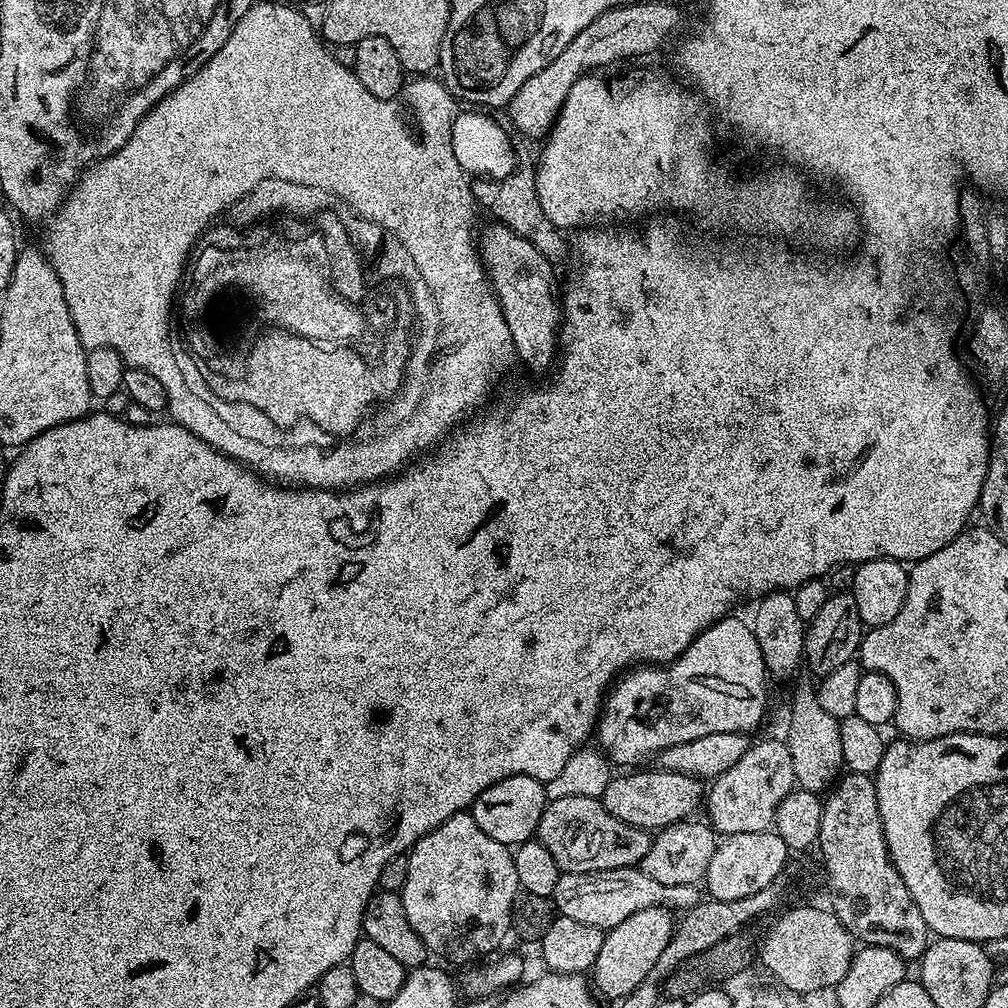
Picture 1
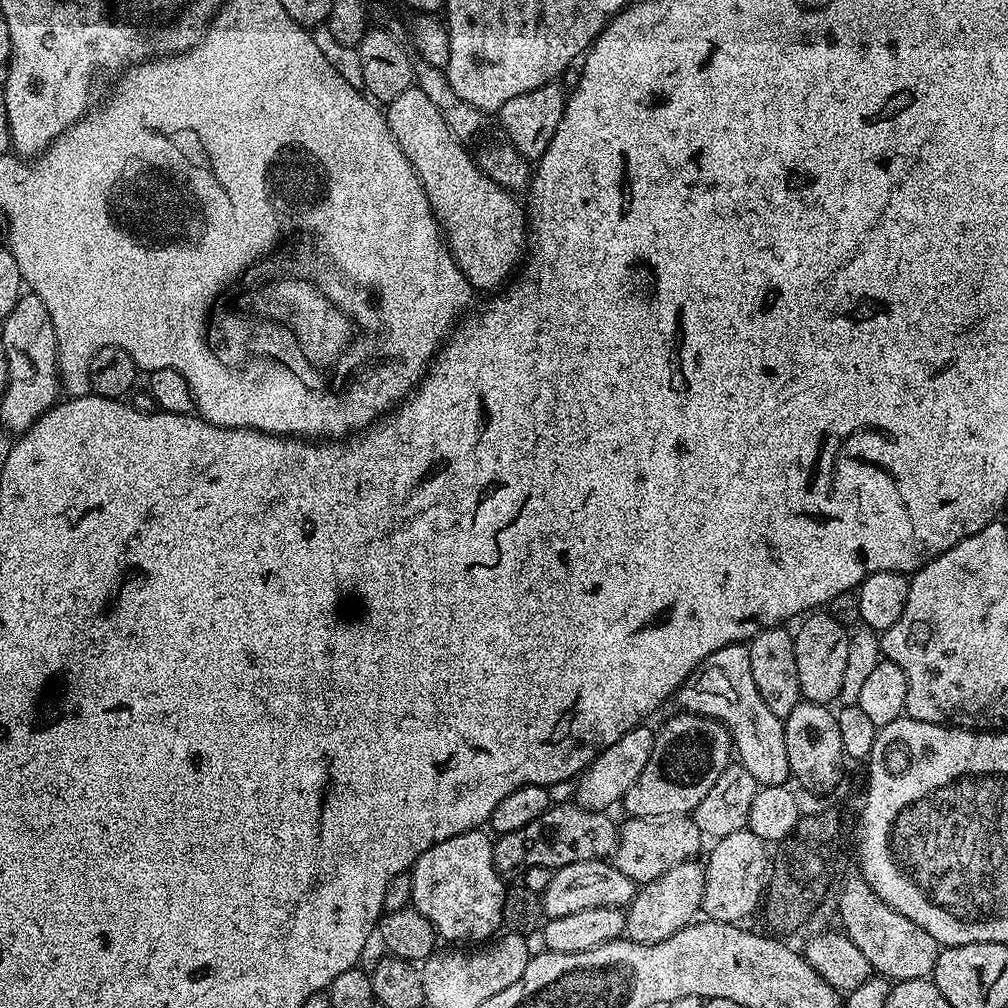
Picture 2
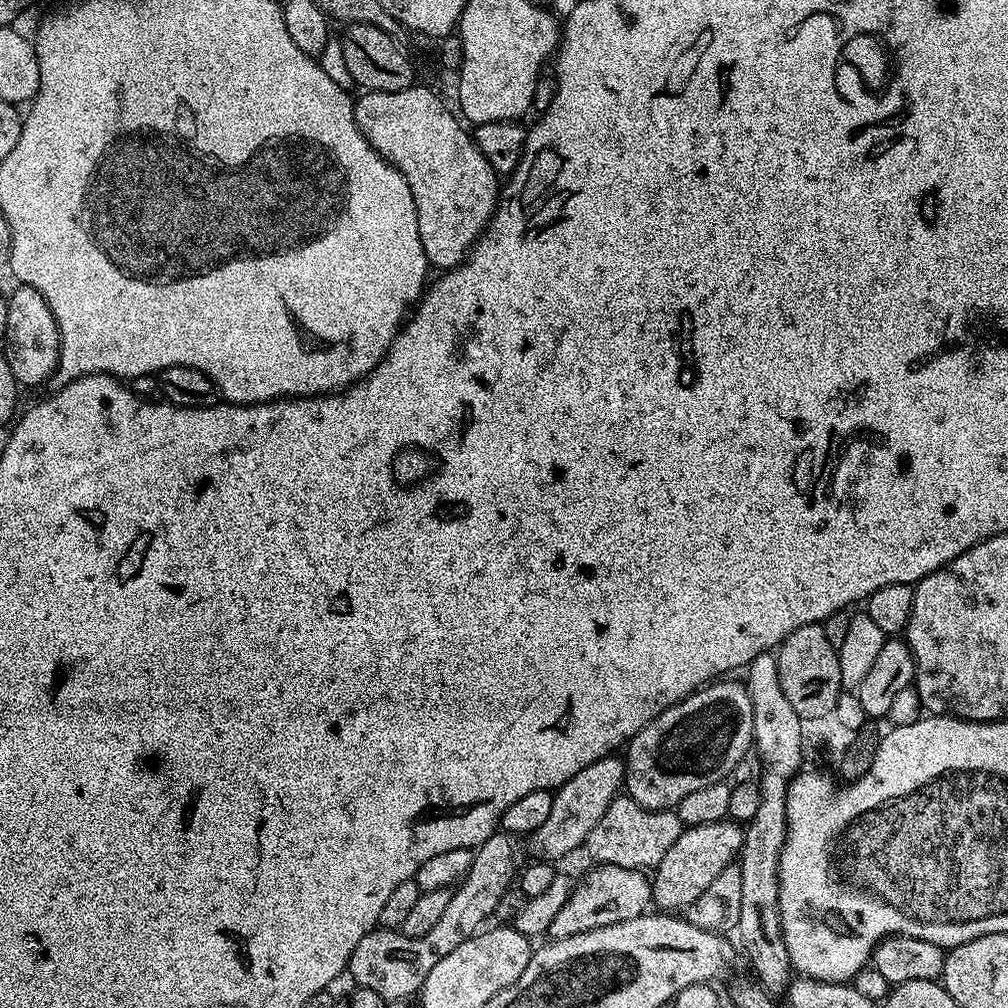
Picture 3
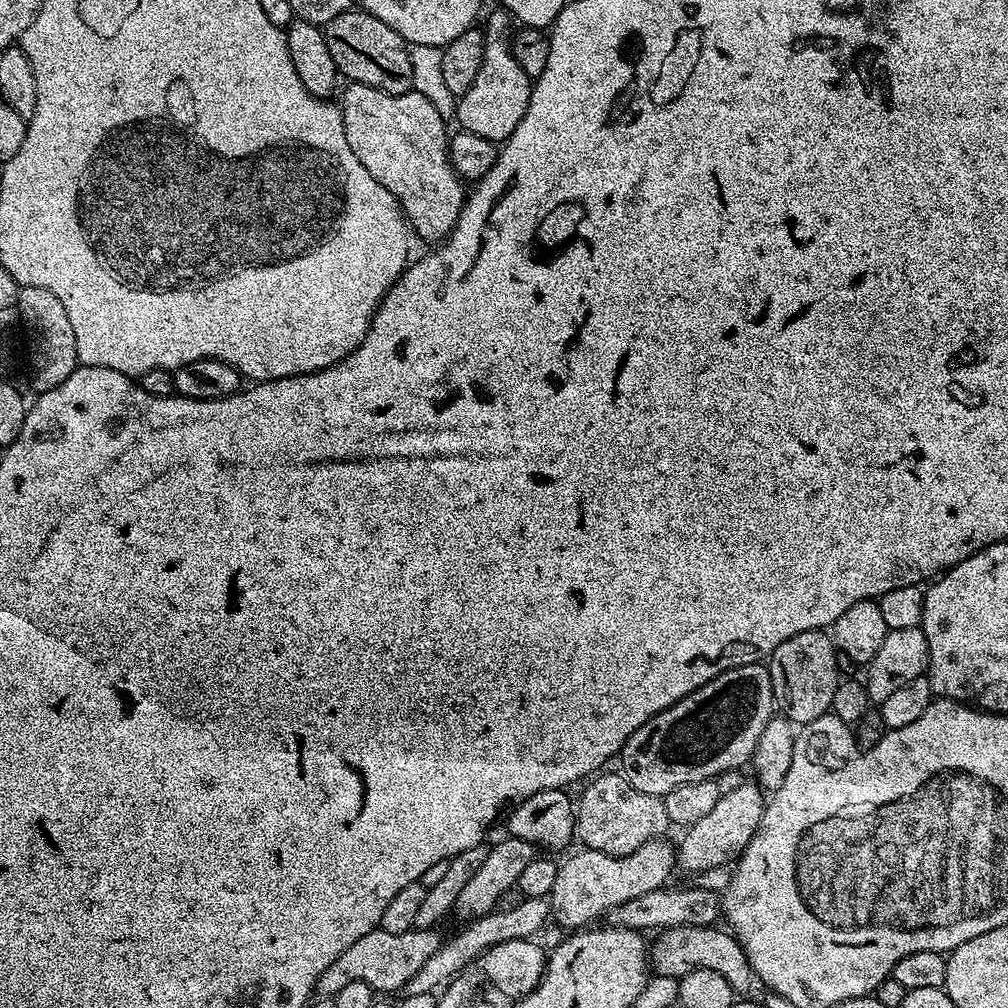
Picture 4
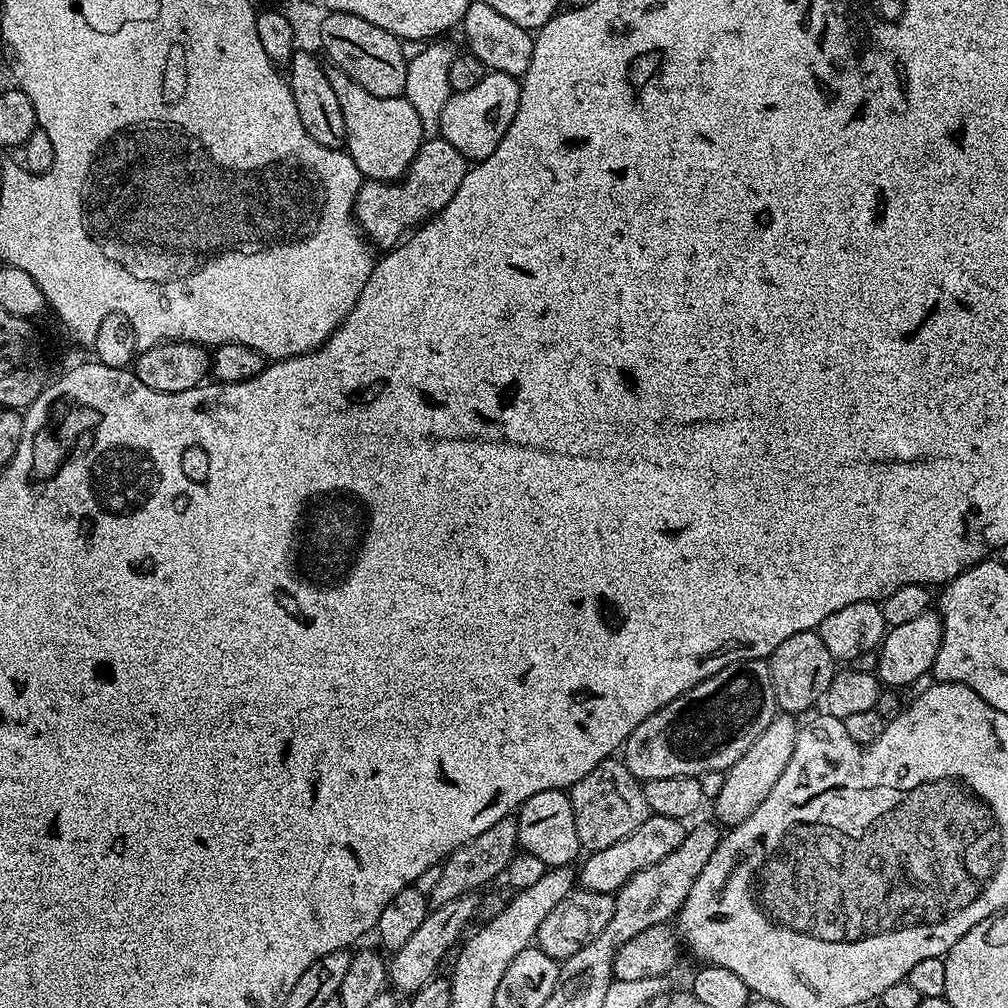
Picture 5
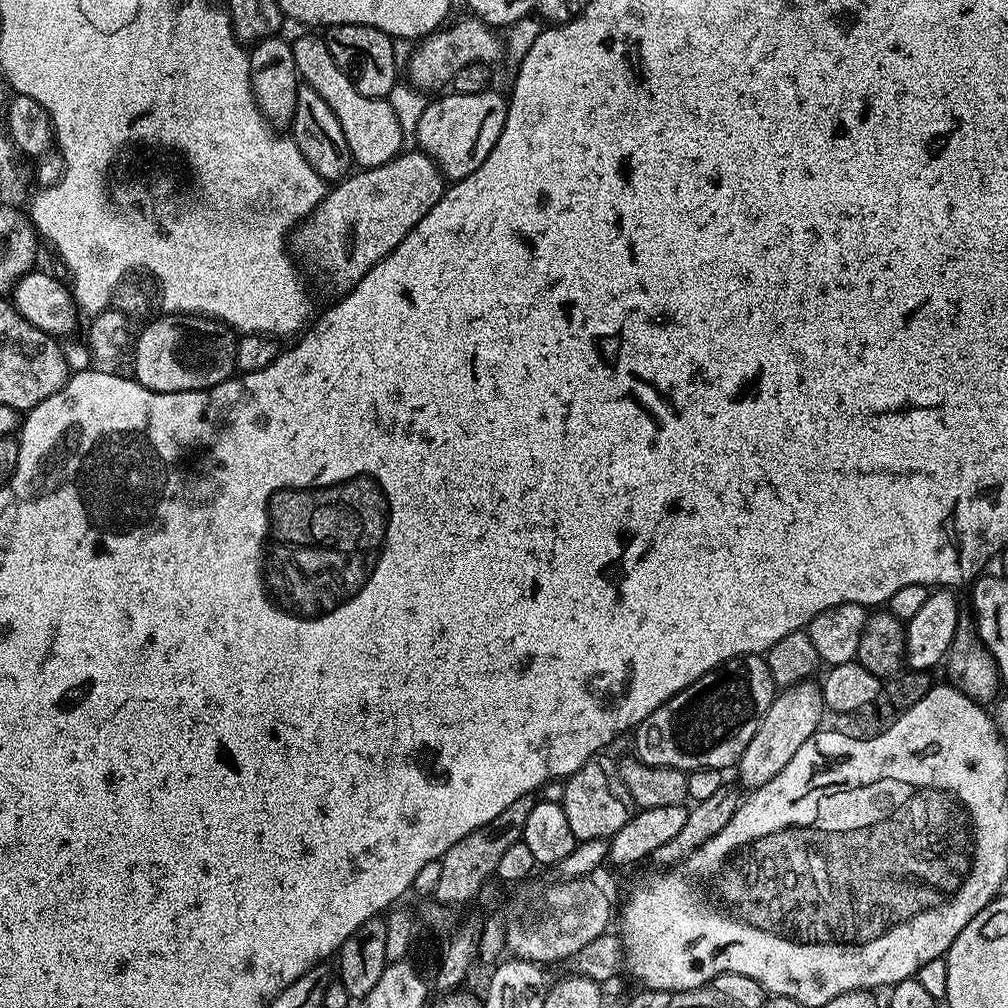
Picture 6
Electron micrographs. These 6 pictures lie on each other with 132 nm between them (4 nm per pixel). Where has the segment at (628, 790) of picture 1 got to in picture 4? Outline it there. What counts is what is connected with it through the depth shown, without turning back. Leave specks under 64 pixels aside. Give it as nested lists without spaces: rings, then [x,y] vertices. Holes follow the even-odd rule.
[[[767,663],[731,668],[634,730],[619,754],[619,771],[634,790],[662,798],[674,786],[710,780],[731,768],[743,769],[756,752],[766,722],[773,716]]]

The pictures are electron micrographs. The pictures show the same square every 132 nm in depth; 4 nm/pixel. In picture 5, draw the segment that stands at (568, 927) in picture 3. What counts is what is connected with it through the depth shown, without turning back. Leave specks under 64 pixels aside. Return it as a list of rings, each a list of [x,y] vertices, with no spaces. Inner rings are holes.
[[[649,814],[646,822],[638,826],[622,842],[614,842],[614,846],[606,846],[606,850],[589,852],[583,857],[584,865],[578,868],[578,884],[585,892],[607,892],[615,894],[638,870],[646,870],[646,866],[654,866],[654,862],[662,862],[666,854],[674,854],[678,846],[682,846],[686,824],[683,820],[666,818]]]

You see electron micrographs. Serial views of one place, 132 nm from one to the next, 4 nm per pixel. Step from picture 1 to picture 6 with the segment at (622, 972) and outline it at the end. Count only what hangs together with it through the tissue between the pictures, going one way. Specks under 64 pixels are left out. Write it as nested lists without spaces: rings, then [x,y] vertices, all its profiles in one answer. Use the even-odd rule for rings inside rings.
[[[805,678],[799,683],[787,685],[783,690],[777,691],[772,699],[770,710],[766,710],[766,718],[758,726],[754,738],[750,738],[750,746],[740,755],[738,769],[747,789],[761,788],[770,778],[774,778],[798,754],[801,746],[816,732],[821,731],[820,719],[826,716],[824,696],[820,692],[820,684]]]

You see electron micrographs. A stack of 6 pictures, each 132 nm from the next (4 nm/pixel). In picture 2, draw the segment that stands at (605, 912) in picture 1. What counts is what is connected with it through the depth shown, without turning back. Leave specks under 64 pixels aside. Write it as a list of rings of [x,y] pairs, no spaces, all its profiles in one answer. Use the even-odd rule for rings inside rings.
[[[587,860],[586,862],[574,862],[570,866],[562,866],[555,869],[550,878],[550,886],[542,893],[542,903],[544,905],[544,915],[548,920],[566,918],[570,914],[578,914],[578,910],[594,910],[595,908],[619,908],[631,904],[636,896],[638,886],[622,870],[618,870],[615,863],[608,860]]]

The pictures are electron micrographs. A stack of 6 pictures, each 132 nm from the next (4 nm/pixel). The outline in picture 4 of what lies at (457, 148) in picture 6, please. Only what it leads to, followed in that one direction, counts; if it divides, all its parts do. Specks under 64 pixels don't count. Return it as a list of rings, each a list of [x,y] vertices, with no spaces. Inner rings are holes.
[[[497,10],[488,16],[487,39],[484,41],[484,57],[481,69],[464,96],[459,97],[455,105],[455,119],[460,119],[459,127],[470,134],[478,134],[478,138],[486,138],[493,142],[503,142],[514,134],[518,122],[522,122],[522,114],[526,114],[526,106],[530,102],[533,81],[524,72],[523,66],[516,61],[509,41],[500,40],[508,32],[510,17],[507,12]]]

